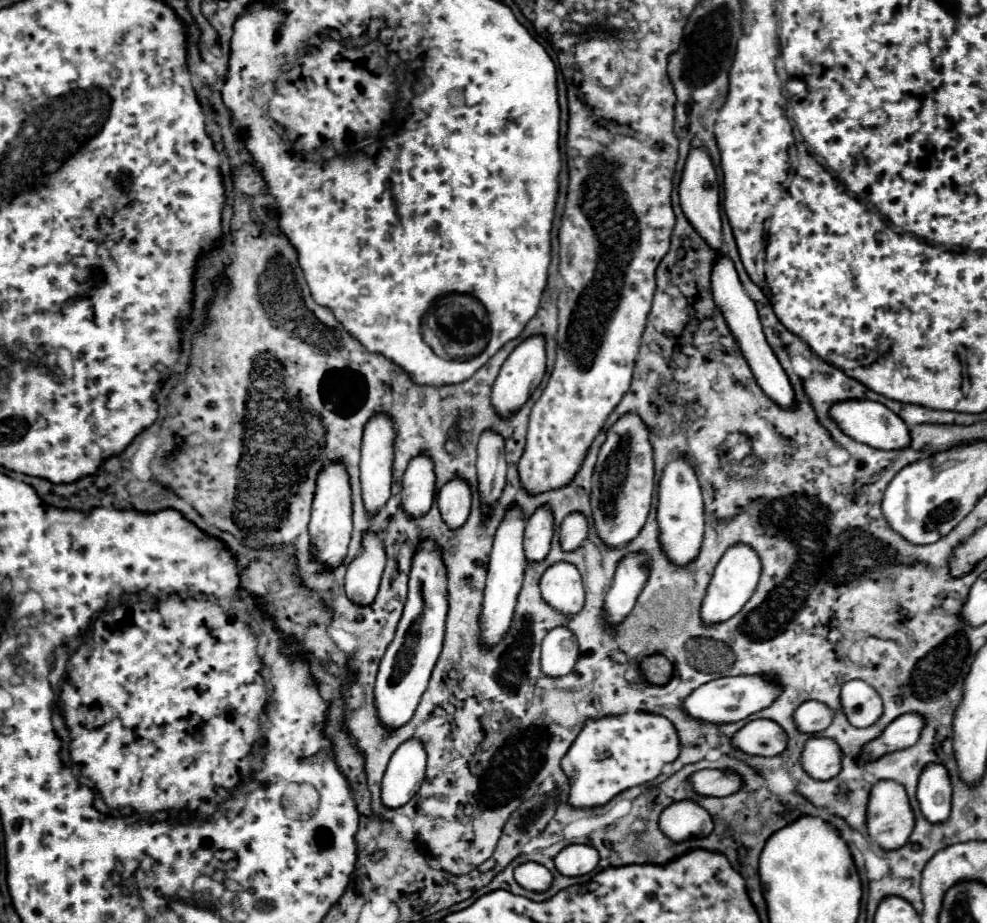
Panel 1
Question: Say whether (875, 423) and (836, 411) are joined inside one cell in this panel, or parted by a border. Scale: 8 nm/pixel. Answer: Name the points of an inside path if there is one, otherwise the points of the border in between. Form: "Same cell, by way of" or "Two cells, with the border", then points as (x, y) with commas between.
Same cell, by way of (856, 417)

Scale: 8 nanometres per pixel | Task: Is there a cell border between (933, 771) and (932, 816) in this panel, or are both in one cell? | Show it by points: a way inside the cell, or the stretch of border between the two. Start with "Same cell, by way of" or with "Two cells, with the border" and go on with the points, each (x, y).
Same cell, by way of (930, 808)

